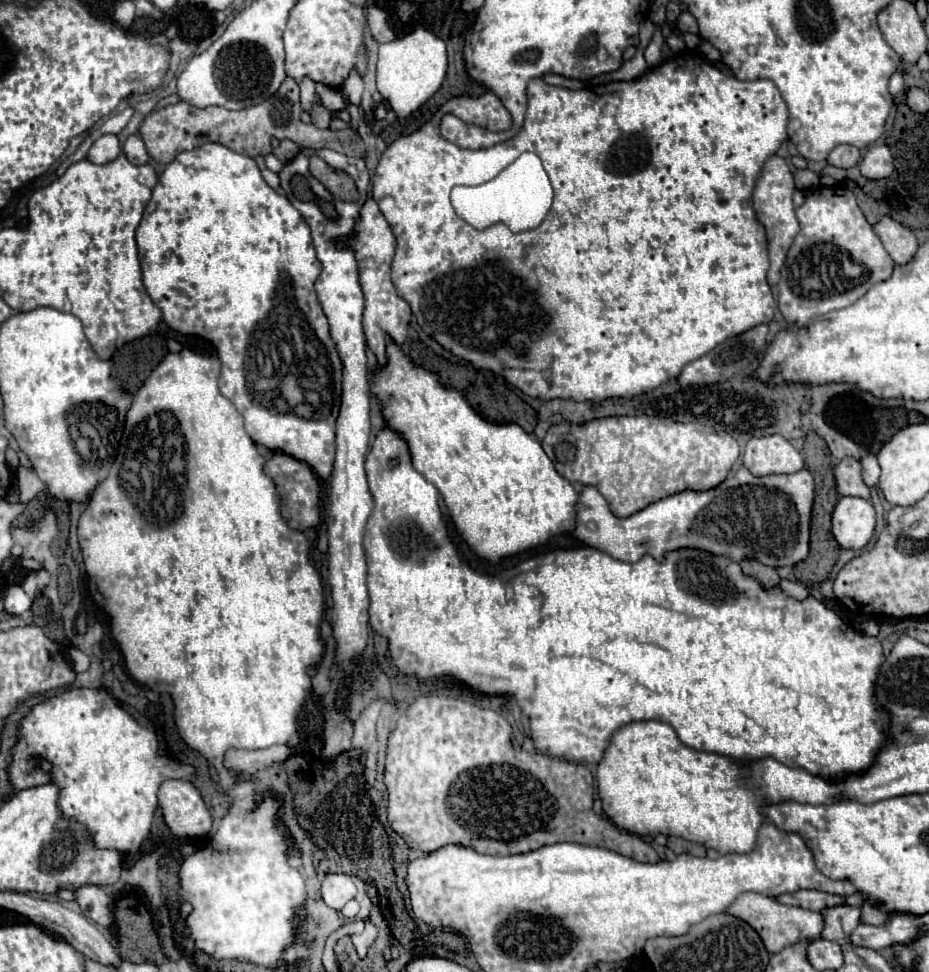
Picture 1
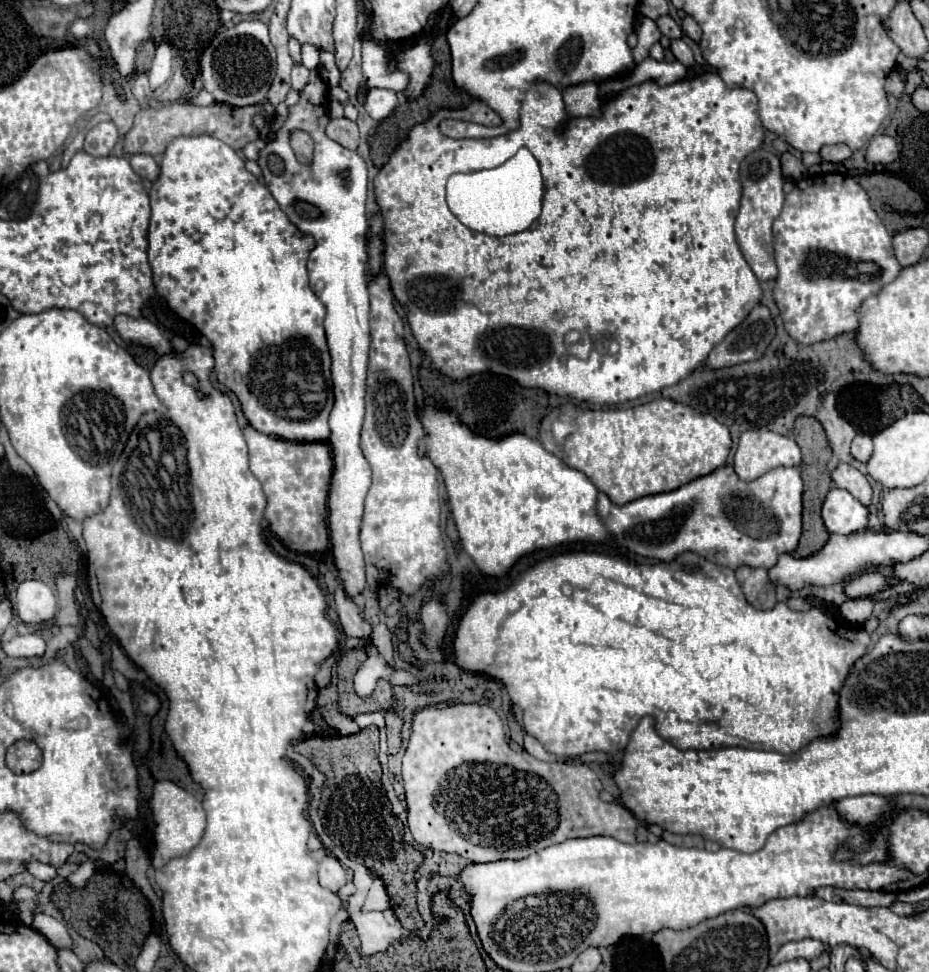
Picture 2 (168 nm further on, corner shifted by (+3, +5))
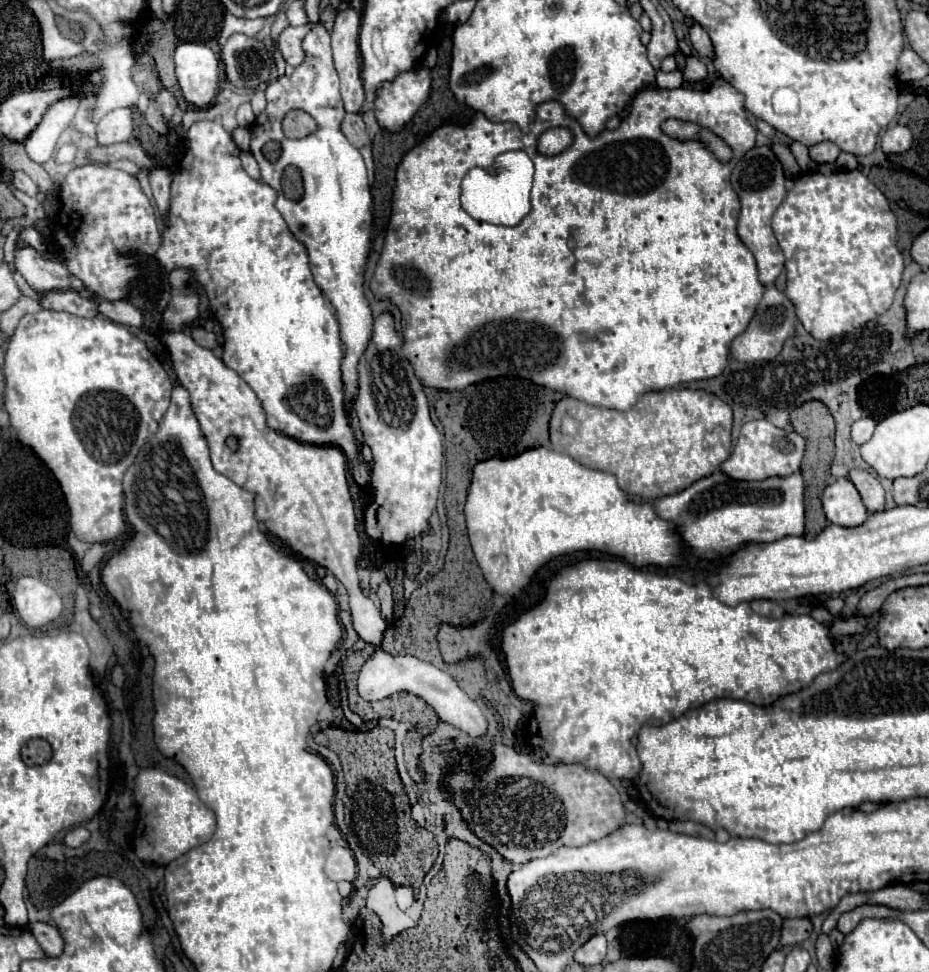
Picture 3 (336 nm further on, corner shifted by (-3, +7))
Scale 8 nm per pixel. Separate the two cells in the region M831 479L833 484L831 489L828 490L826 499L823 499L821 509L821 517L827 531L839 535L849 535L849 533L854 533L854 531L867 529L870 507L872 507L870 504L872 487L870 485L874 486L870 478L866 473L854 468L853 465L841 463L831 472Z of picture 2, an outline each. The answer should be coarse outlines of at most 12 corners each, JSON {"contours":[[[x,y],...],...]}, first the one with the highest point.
{"contours":[[[841,463],[833,486],[849,491],[866,508],[874,485],[866,473]],[[832,485],[821,517],[829,533],[867,529],[870,510]]]}

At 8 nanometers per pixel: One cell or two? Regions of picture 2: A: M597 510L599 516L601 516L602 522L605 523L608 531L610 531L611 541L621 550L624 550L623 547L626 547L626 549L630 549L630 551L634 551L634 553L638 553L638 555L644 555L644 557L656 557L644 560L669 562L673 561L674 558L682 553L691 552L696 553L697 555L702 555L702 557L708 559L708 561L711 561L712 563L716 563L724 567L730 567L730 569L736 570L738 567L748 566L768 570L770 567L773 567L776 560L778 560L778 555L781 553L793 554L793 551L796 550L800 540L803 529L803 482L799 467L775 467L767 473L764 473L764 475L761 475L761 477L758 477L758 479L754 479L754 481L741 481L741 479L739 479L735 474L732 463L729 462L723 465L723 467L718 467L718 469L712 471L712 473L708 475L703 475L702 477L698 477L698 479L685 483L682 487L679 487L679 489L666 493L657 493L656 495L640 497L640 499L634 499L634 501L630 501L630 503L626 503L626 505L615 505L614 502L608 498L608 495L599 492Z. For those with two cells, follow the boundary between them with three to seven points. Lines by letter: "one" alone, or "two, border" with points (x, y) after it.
A: one

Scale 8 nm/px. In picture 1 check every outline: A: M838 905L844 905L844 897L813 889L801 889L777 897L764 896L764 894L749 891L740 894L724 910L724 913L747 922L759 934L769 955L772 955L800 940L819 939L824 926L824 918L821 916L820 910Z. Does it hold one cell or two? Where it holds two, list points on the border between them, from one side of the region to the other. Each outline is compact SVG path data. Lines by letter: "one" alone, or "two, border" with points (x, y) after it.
A: two, border (774, 899), (781, 903), (819, 911)

